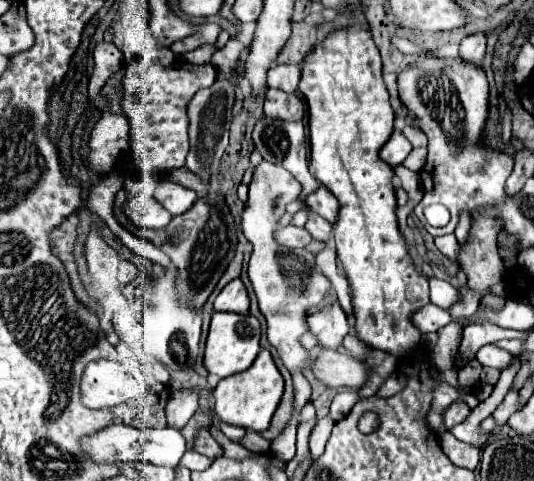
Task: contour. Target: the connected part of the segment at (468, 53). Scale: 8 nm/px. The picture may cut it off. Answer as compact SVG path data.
M470 35L460 43L460 57L468 63L480 65L486 55L486 37L484 35Z

